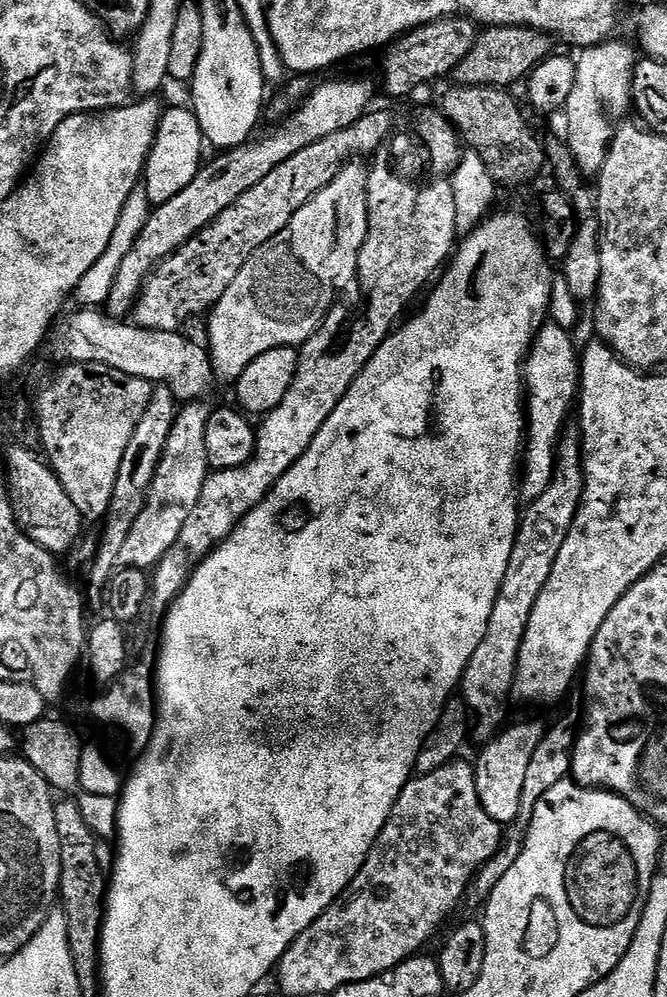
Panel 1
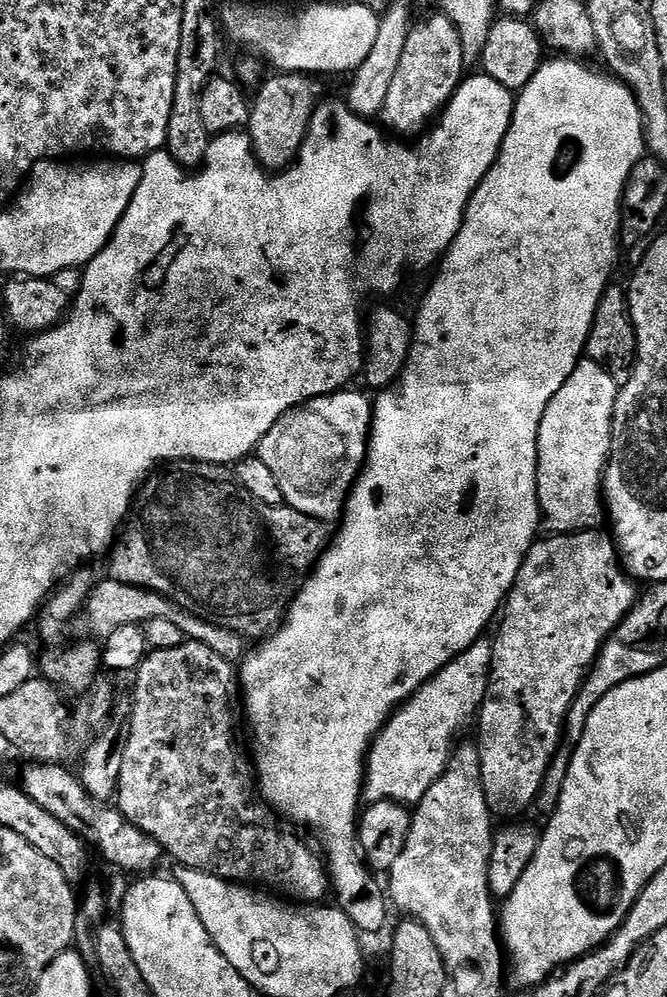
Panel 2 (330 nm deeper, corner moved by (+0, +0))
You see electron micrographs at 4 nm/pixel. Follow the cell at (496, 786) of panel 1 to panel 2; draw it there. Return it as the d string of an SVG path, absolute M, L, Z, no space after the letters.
M607 531L562 532L545 537L537 539L526 554L518 578L502 605L505 617L494 632L488 689L478 713L482 786L488 811L496 818L520 816L535 805L548 767L562 743L566 714L601 646L638 599L637 585L624 571L620 553Z

